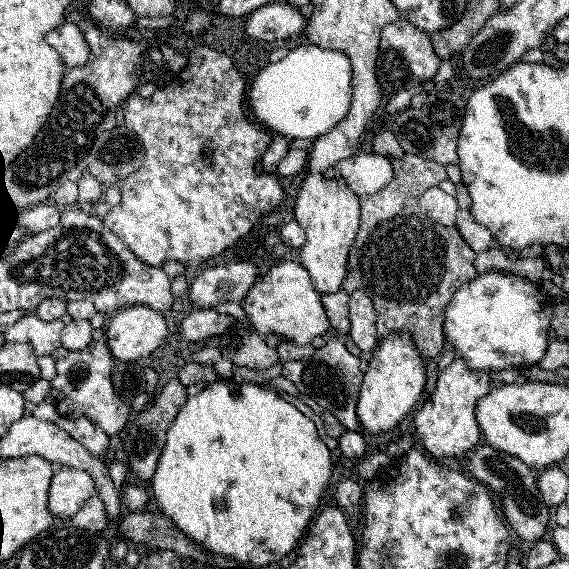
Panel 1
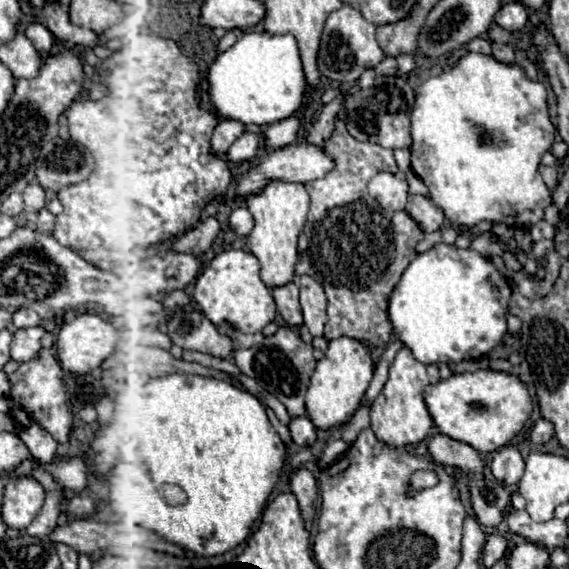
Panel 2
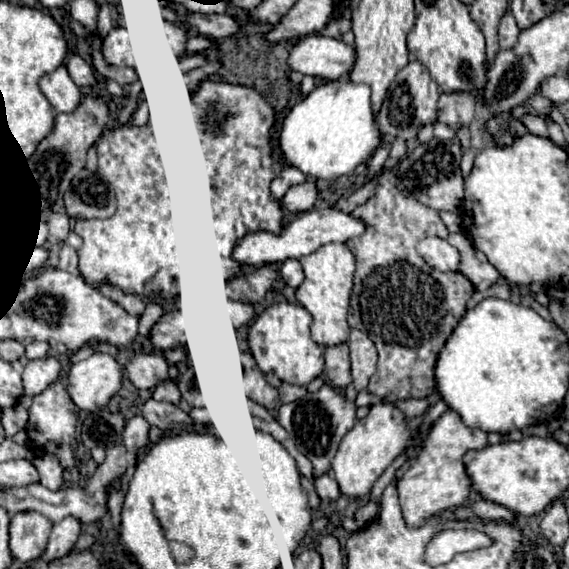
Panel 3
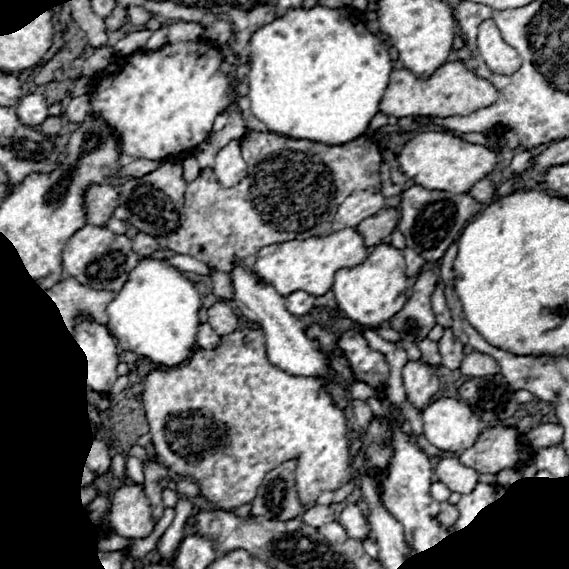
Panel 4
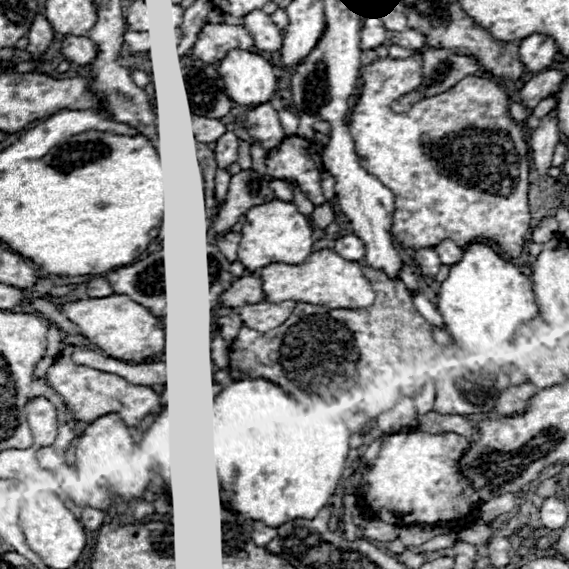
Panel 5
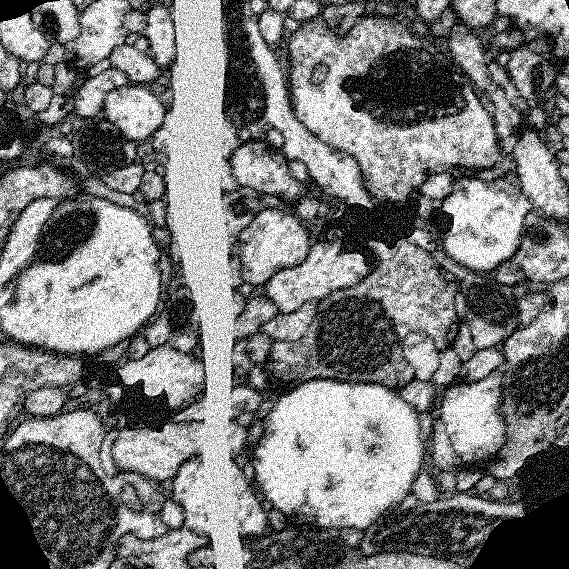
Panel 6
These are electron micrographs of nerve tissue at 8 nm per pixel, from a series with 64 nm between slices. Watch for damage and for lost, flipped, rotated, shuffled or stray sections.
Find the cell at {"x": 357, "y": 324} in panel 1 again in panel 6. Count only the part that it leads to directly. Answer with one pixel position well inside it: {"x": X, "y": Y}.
{"x": 290, "y": 328}

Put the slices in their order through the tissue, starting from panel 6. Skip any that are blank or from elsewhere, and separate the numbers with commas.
6, 5, 4, 3, 2, 1

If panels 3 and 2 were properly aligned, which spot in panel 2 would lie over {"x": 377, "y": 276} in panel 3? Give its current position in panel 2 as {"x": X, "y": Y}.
{"x": 330, "y": 219}

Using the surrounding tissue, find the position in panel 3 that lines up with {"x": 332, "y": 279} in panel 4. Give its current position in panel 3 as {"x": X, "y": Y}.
{"x": 306, "y": 310}

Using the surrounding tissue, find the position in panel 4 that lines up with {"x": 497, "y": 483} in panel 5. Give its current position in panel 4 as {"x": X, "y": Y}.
{"x": 98, "y": 120}

